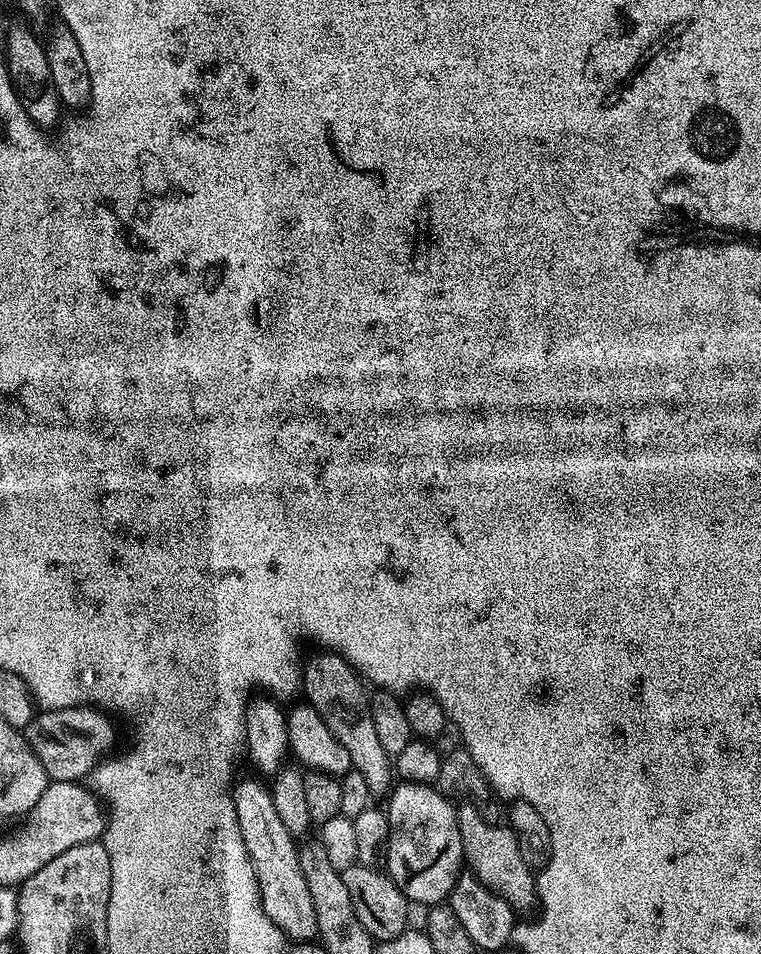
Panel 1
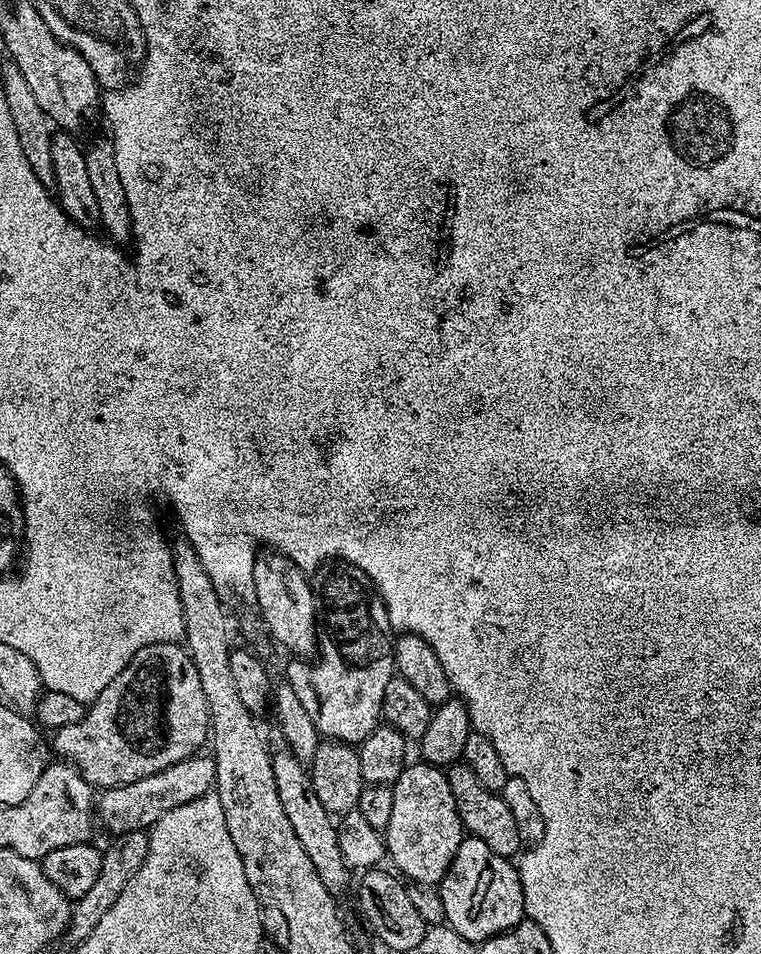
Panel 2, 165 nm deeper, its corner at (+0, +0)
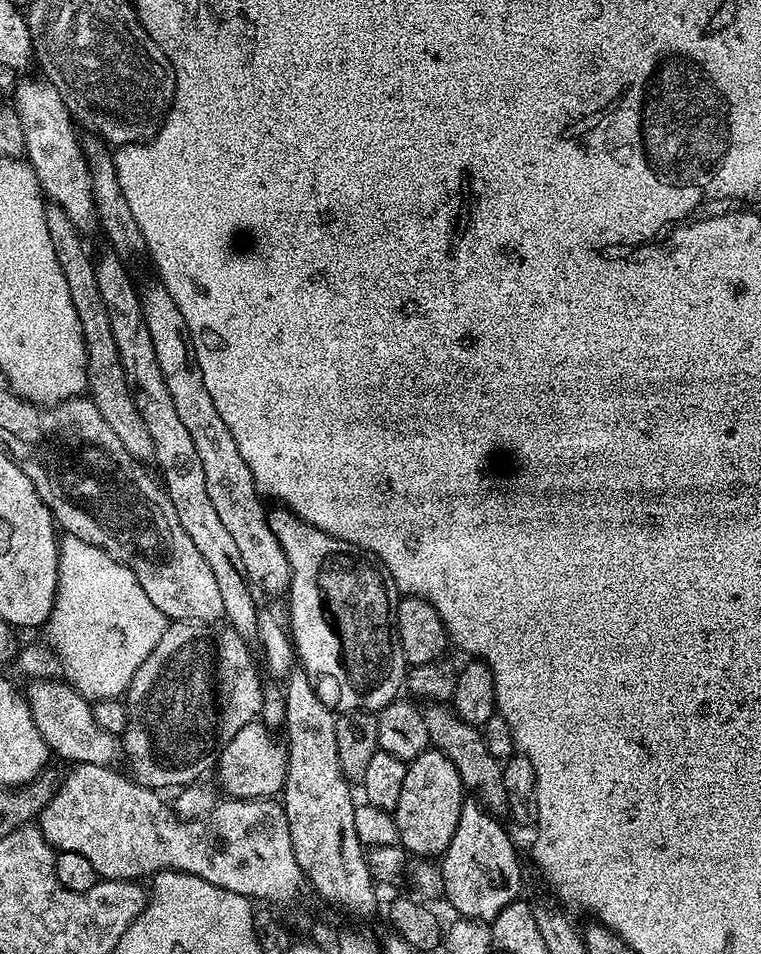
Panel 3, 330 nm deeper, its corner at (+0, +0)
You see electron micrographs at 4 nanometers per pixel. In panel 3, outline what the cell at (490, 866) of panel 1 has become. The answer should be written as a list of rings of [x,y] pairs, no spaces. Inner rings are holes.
[[[444,702],[429,703],[423,709],[423,713],[426,718],[429,745],[450,758],[457,767],[463,787],[489,812],[493,814],[507,813],[506,786],[502,786],[504,770],[501,761],[490,750],[483,731],[475,724],[462,722],[462,718],[458,718],[456,711]]]

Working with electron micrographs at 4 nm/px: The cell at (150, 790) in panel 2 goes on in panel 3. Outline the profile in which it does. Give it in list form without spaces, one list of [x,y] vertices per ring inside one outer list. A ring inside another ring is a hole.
[[[263,722],[242,726],[234,738],[220,751],[218,773],[219,787],[225,788],[229,797],[237,800],[259,800],[276,798],[284,791],[284,779],[288,777],[288,750],[275,740],[273,729]]]

